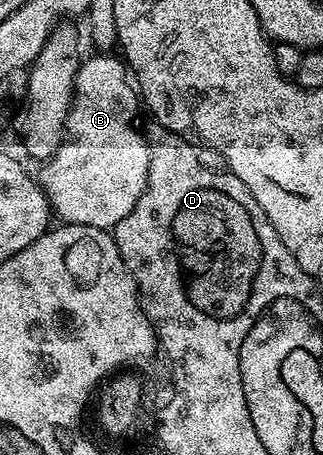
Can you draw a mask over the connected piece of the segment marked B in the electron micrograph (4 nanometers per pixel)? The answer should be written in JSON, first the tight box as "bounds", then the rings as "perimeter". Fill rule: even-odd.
{"bounds":[39,54,149,230],"perimeter":[[[113,54],[97,55],[101,56],[93,56],[90,60],[88,57],[81,61],[73,108],[69,112],[68,122],[65,123],[68,139],[59,146],[59,150],[50,160],[40,165],[39,183],[49,200],[52,215],[56,219],[58,216],[58,221],[111,230],[119,222],[123,222],[123,218],[127,218],[131,210],[135,210],[139,198],[145,195],[145,187],[149,185],[149,141],[146,133],[142,129],[140,132],[129,121],[137,116],[139,92],[127,75],[124,59],[116,55],[109,56]]]}

